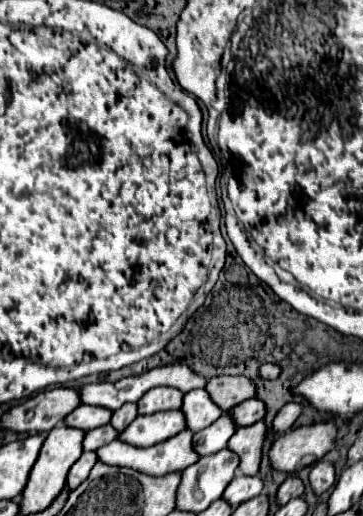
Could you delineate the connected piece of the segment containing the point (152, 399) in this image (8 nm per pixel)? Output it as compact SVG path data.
M153 388L153 390L145 392L141 396L141 400L137 402L139 414L155 414L161 410L177 410L177 408L181 408L181 398L183 398L181 390Z

